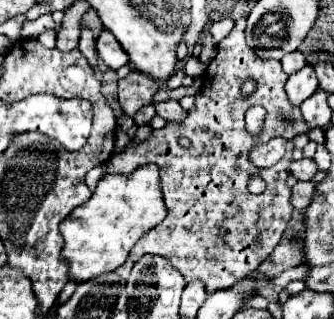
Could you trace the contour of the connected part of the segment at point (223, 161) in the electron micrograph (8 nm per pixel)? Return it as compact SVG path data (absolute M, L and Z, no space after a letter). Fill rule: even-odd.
M239 17L233 31L229 33L229 37L225 37L219 45L217 45L217 55L215 59L207 65L207 71L203 75L203 89L195 95L195 105L193 109L189 109L189 115L183 123L167 123L167 127L175 127L179 131L179 135L189 137L191 145L189 147L181 147L177 141L179 137L167 137L167 129L161 131L153 131L153 135L143 141L137 147L125 149L119 155L111 155L111 159L105 163L107 165L107 173L129 173L133 171L133 167L139 165L147 165L147 163L155 163L161 169L161 189L163 189L163 199L167 205L167 217L155 225L151 231L147 231L147 235L143 235L139 239L139 243L135 243L135 247L131 249L131 257L133 261L137 261L141 255L145 253L157 253L167 257L173 267L177 267L183 275L185 281L193 281L193 279L203 279L207 291L217 291L217 289L227 289L233 283L237 283L239 279L247 277L249 273L253 273L263 261L265 257L275 249L275 245L279 243L287 221L291 219L293 207L291 207L291 189L287 185L287 177L289 177L289 163L291 153L293 153L293 143L291 139L299 133L307 133L309 127L307 123L303 123L303 115L299 107L291 107L291 101L287 99L285 93L285 81L287 75L281 69L281 63L275 59L259 59L255 55L255 51L251 51L251 47L247 47L245 41L245 17ZM253 81L255 83L255 91L251 95L243 95L241 87L243 83ZM251 105L263 105L267 109L267 119L265 119L265 131L259 137L251 137L245 131L245 111ZM285 115L289 119L295 119L293 125L283 125L281 117ZM273 137L285 137L289 141L287 145L287 153L283 155L283 163L275 163L273 167L265 167L259 169L251 163L249 153L255 145L259 143L267 143ZM259 175L267 187L261 195L253 195L247 189L247 183L251 177ZM223 209L235 209L233 215L223 215Z

